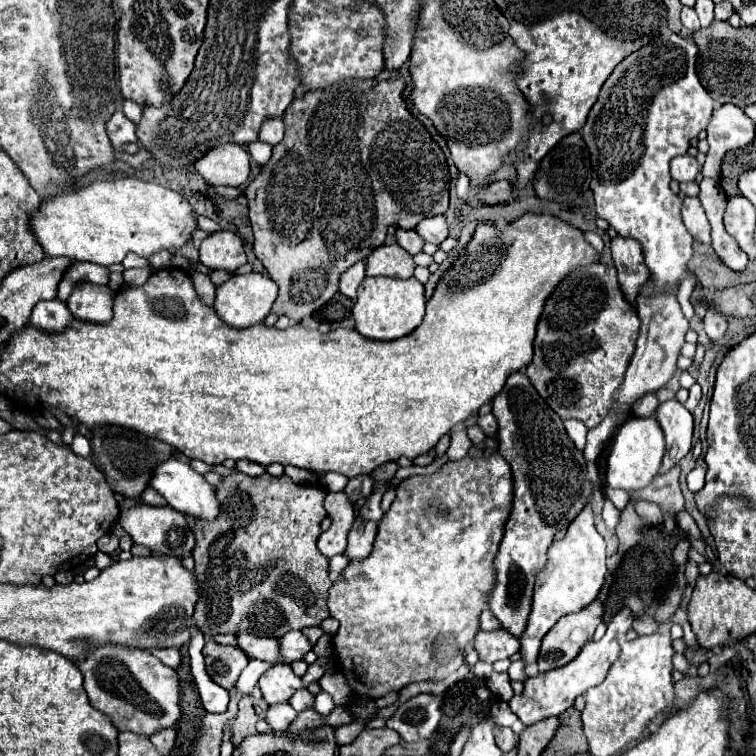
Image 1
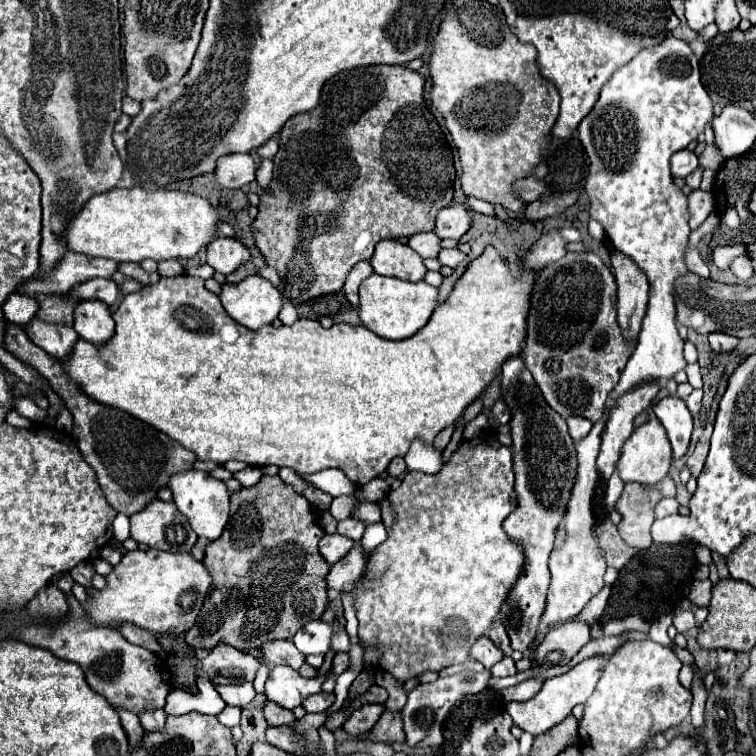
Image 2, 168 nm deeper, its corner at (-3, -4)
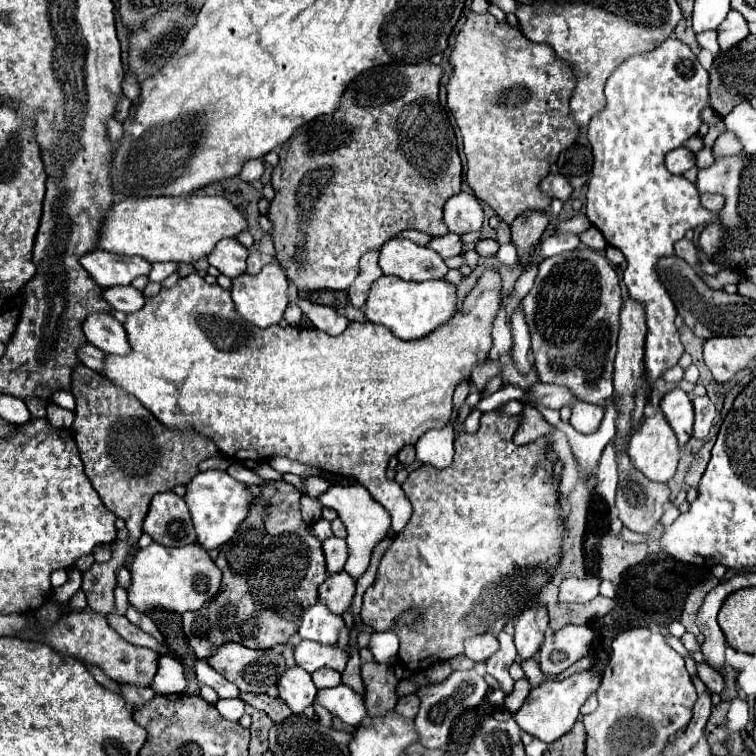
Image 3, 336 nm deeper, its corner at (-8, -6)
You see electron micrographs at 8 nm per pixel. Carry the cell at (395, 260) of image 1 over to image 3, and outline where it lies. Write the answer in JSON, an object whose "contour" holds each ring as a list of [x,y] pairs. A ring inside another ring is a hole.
{"contour":[[[393,237],[383,243],[379,267],[385,275],[397,275],[405,281],[443,279],[449,271],[435,251],[415,245],[403,237]]]}

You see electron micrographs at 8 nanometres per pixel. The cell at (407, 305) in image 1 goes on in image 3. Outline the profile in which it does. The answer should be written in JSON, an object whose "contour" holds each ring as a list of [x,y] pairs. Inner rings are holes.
{"contour":[[[379,277],[367,297],[365,317],[371,323],[385,325],[395,337],[411,341],[429,335],[433,329],[449,321],[455,313],[455,285],[439,279],[439,281],[403,281],[399,277]]]}

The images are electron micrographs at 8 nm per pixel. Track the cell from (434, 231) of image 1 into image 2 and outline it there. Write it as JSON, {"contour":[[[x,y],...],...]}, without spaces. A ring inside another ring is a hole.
{"contour":[[[448,205],[446,209],[442,209],[438,213],[434,233],[440,239],[452,237],[452,239],[458,241],[470,229],[470,223],[472,223],[472,217],[470,217],[468,207],[464,207],[464,205]]]}

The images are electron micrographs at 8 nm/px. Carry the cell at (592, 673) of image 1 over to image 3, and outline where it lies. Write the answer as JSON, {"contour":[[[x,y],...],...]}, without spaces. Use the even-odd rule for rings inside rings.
{"contour":[[[591,669],[573,673],[571,677],[567,677],[563,681],[543,681],[539,687],[531,689],[531,693],[525,699],[525,703],[515,713],[515,721],[525,733],[541,739],[543,743],[553,743],[561,735],[571,731],[573,723],[577,721],[579,709],[585,705],[585,701],[593,693],[597,693],[599,683],[601,683],[601,677],[595,671],[591,671]]]}

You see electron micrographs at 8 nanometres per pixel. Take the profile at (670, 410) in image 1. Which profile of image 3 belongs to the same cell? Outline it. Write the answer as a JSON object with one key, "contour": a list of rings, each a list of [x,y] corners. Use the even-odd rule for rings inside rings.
{"contour":[[[673,389],[661,399],[661,411],[665,413],[669,425],[673,427],[673,431],[675,431],[675,435],[679,439],[679,445],[685,447],[685,443],[693,435],[693,405],[691,405],[691,397],[681,389]]]}

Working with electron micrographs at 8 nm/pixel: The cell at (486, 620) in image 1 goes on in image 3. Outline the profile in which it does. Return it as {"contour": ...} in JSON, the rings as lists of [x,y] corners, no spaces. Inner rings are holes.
{"contour":[[[501,631],[501,635],[499,635],[497,639],[499,639],[499,643],[501,643],[501,649],[499,649],[491,659],[485,661],[487,673],[493,675],[493,677],[501,683],[501,691],[511,693],[515,681],[511,679],[511,675],[509,675],[507,669],[511,667],[511,663],[513,663],[515,657],[517,657],[517,649],[515,649],[515,643],[513,643],[513,635]]]}

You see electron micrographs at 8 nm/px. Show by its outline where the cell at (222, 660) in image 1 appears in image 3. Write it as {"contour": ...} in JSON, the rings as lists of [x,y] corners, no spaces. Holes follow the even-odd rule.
{"contour":[[[223,643],[223,647],[219,647],[219,651],[215,651],[215,655],[207,659],[207,663],[215,667],[215,671],[221,673],[227,681],[235,683],[241,691],[247,693],[265,693],[267,687],[275,685],[285,673],[285,661],[281,653],[277,653],[275,649],[247,649],[241,643]]]}

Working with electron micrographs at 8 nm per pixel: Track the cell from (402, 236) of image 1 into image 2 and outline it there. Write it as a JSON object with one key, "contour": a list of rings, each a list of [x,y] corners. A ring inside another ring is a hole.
{"contour":[[[416,233],[408,239],[408,245],[416,253],[420,253],[424,259],[438,257],[438,253],[440,253],[440,237],[436,233]]]}

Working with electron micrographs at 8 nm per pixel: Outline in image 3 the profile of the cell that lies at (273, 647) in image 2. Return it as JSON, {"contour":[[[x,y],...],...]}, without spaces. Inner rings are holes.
{"contour":[[[301,641],[295,645],[295,663],[307,673],[313,673],[321,667],[331,667],[337,671],[345,669],[349,653],[337,645],[321,645],[315,641]]]}

